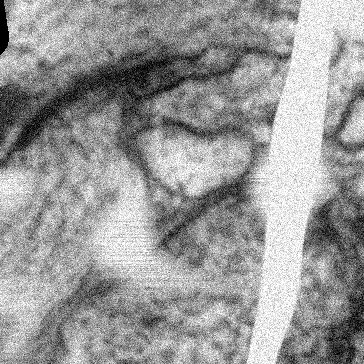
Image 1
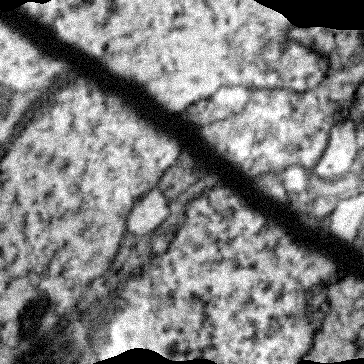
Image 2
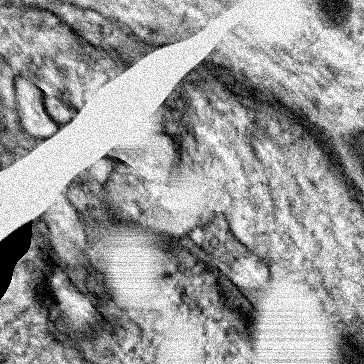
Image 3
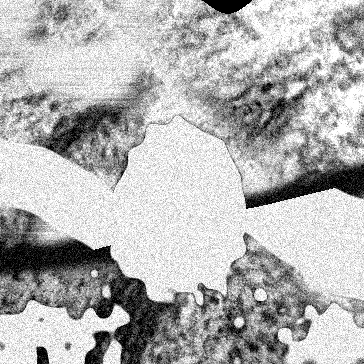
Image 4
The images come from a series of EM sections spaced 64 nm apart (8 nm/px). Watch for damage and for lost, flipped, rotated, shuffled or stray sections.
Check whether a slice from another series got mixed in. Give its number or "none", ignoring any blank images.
none

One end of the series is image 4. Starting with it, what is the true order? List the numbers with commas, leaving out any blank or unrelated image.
4, 3, 2, 1

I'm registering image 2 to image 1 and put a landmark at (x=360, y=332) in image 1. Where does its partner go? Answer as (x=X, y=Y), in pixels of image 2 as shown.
(x=340, y=285)

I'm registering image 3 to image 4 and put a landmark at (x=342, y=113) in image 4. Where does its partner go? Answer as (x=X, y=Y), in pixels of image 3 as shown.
(x=11, y=29)

